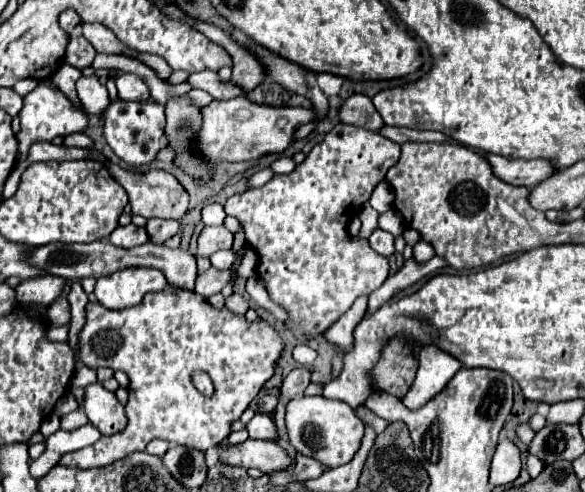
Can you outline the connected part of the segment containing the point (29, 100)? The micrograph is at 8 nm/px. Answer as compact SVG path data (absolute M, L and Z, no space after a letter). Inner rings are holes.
M37 85L25 99L23 99L23 109L19 113L21 119L21 133L17 135L19 141L19 157L17 161L21 163L23 159L27 159L29 147L35 141L51 141L55 137L67 137L71 133L85 133L87 129L87 113L85 109L79 105L73 105L73 101L69 97L65 97L61 91L49 87L49 85Z

